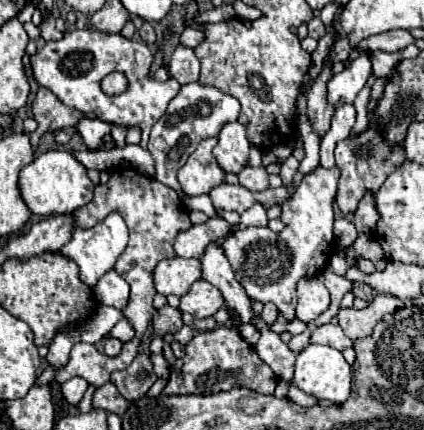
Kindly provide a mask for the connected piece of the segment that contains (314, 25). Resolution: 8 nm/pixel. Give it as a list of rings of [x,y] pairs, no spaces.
[[[312,18],[312,20],[308,22],[308,36],[320,40],[324,34],[326,34],[326,26],[324,26],[324,22],[322,22],[320,18]]]

